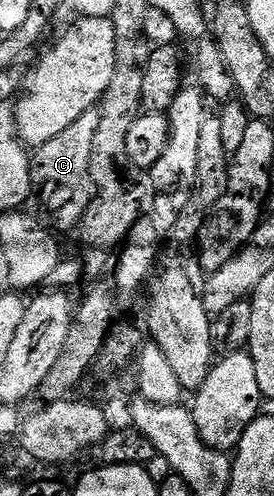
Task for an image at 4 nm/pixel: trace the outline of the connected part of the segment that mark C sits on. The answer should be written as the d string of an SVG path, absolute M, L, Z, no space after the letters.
M98 109L84 111L68 131L56 135L49 143L37 146L32 157L30 183L35 194L42 196L42 205L46 213L62 229L73 230L81 221L94 191L92 175L92 142L100 128Z

